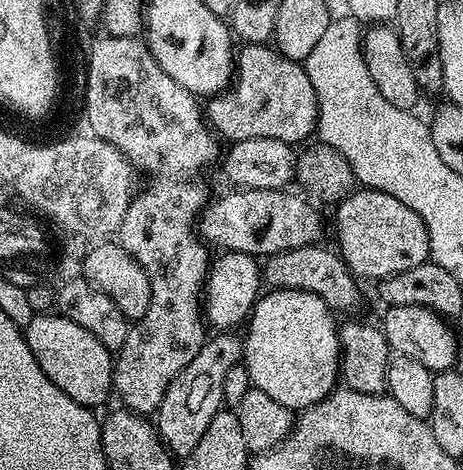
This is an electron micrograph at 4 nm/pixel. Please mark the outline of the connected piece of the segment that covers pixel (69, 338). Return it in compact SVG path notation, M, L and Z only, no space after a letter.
M34 314L23 331L31 354L35 354L35 362L43 366L43 374L47 374L67 398L75 398L84 408L100 409L100 404L113 392L114 353L109 352L91 330L83 330L79 322L71 322L71 318L60 314Z

